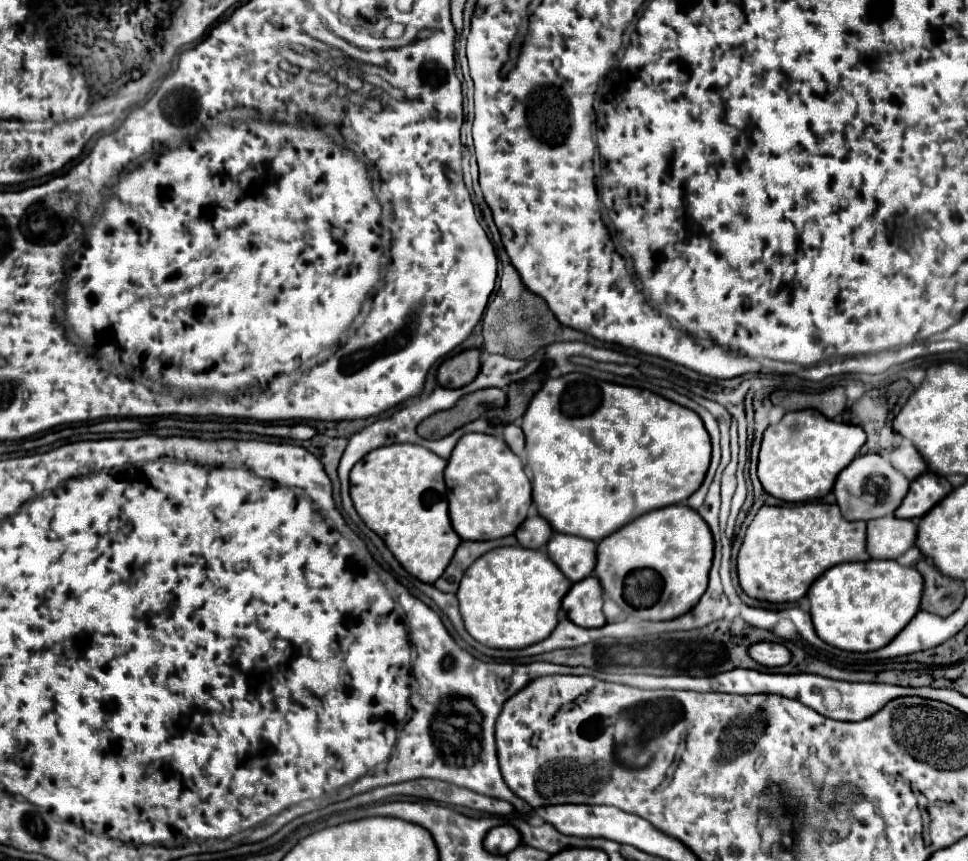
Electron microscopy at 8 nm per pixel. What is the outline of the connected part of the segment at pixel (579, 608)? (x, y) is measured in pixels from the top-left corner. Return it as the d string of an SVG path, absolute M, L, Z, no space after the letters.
M586 577L570 587L562 599L562 609L582 627L602 627L606 623L602 613L602 587L596 577Z

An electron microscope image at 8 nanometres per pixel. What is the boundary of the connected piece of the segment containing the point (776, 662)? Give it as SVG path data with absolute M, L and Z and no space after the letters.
M754 643L748 653L764 667L780 667L792 661L792 653L780 643Z

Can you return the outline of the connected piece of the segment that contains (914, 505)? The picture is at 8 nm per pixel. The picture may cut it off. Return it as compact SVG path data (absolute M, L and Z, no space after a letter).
M922 473L918 479L910 483L910 489L902 505L894 511L894 515L900 519L922 517L950 491L952 491L952 485L946 481L946 477L940 477L934 473Z

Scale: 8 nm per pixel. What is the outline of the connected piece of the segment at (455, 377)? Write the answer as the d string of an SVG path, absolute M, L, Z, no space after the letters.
M466 349L462 353L456 353L448 357L440 369L438 369L438 383L448 389L464 387L478 375L478 369L482 365L480 361L482 349Z

